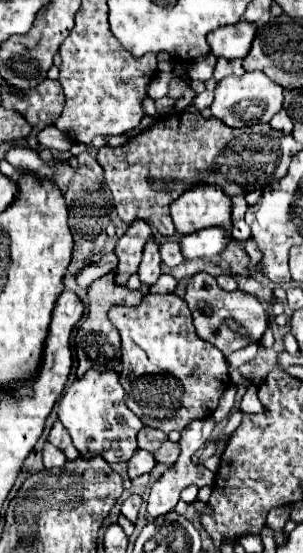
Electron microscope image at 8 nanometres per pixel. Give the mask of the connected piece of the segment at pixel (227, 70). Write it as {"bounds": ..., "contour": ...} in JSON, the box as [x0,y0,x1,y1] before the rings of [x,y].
{"bounds":[214,58,244,80],"contour":[[[220,58],[216,62],[216,68],[214,68],[214,80],[222,80],[226,76],[242,76],[244,74],[244,68],[242,68],[242,62],[240,60],[224,60]]]}

